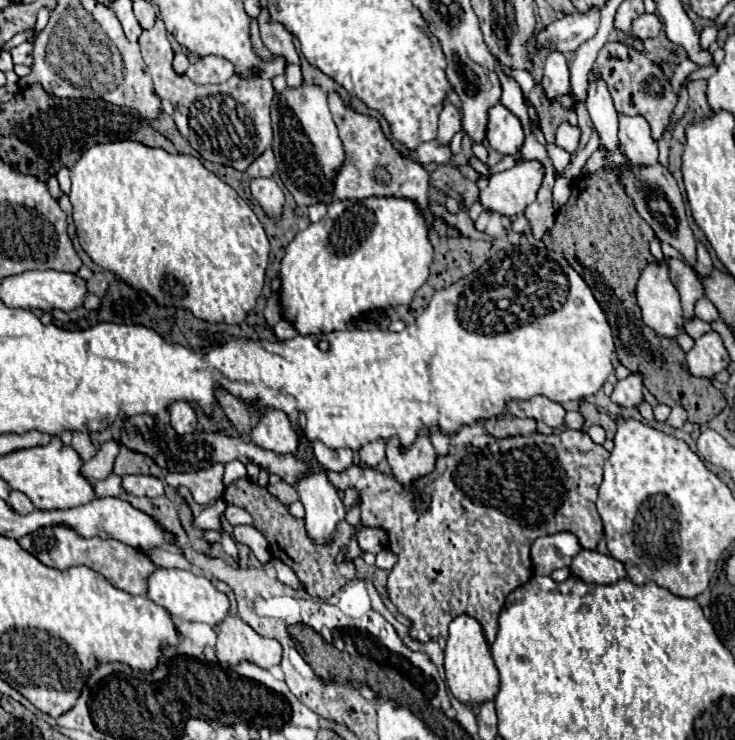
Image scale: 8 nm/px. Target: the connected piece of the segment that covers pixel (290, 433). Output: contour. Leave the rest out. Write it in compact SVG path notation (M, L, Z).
M269 409L257 427L251 431L251 439L261 449L269 449L277 455L297 453L297 433L293 431L287 415L283 411Z

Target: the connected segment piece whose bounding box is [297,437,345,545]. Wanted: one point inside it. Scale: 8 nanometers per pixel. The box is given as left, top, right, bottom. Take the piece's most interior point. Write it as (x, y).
(323, 509)

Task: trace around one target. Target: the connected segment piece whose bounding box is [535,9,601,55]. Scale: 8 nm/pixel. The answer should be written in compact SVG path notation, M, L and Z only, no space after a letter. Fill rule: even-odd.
M591 9L585 15L581 15L581 13L565 15L553 23L545 25L535 35L535 43L539 47L561 51L563 55L573 53L581 43L589 41L597 33L599 19L601 19L599 9Z

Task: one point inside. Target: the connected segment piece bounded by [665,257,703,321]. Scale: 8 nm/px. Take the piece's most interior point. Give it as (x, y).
(682, 276)

